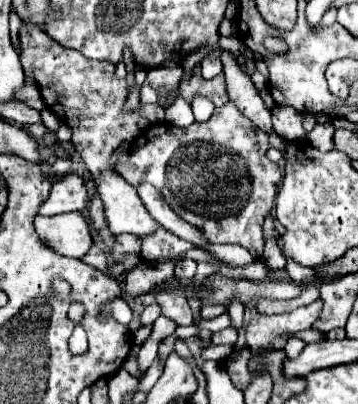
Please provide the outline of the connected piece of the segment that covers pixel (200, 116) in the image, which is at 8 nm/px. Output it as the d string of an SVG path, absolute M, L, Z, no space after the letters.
M201 94L197 96L197 100L195 100L195 104L191 104L193 106L193 114L195 114L195 120L197 122L205 122L207 120L207 114L213 114L213 102L209 100L209 98L203 98Z

